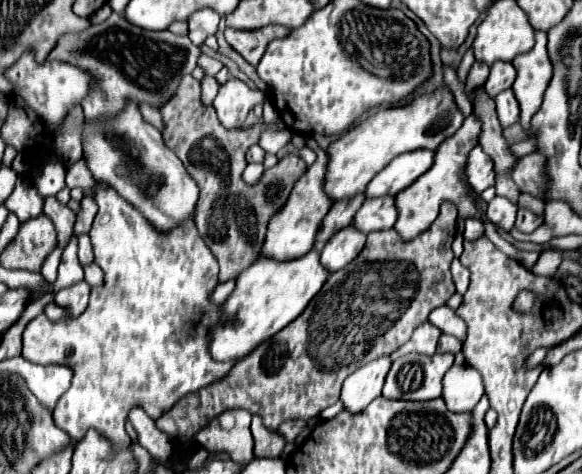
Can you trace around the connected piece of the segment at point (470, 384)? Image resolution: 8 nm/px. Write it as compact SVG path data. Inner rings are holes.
M453 364L449 372L443 376L441 398L445 400L445 406L451 412L471 412L483 394L485 388L481 374L467 364Z

